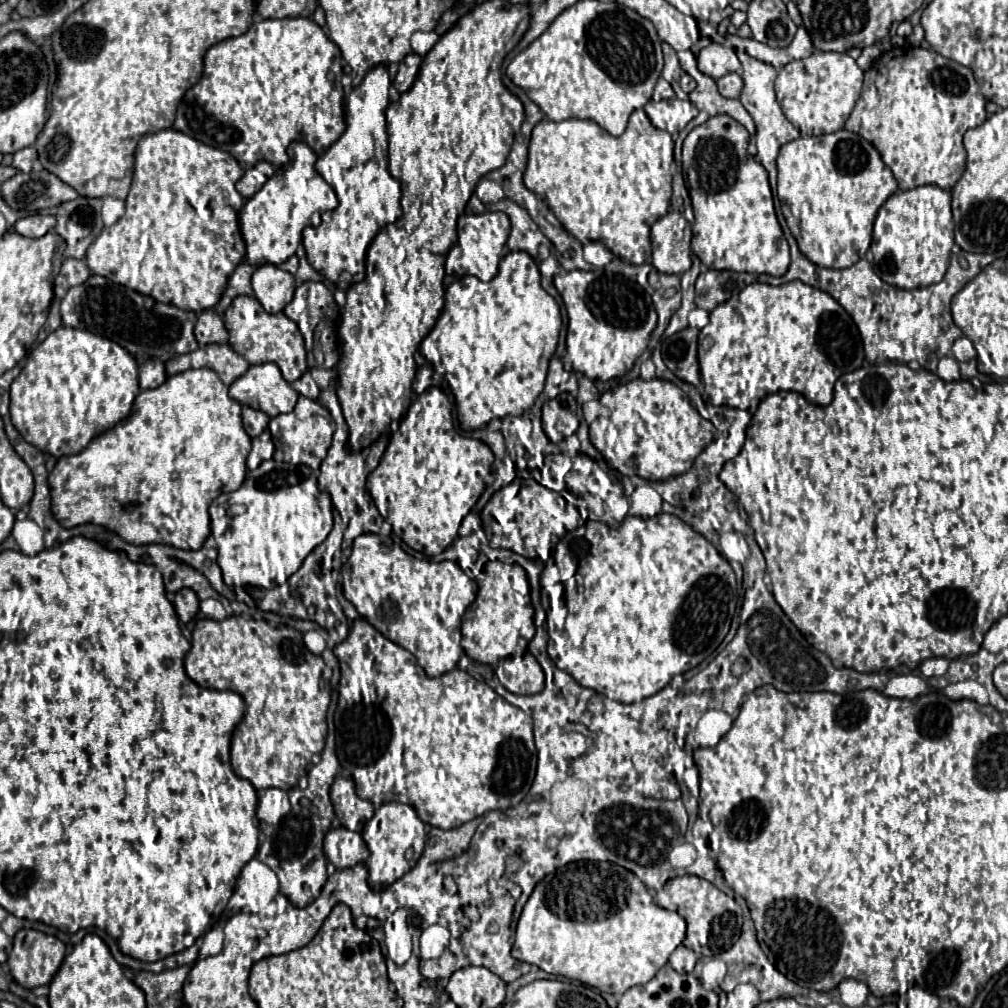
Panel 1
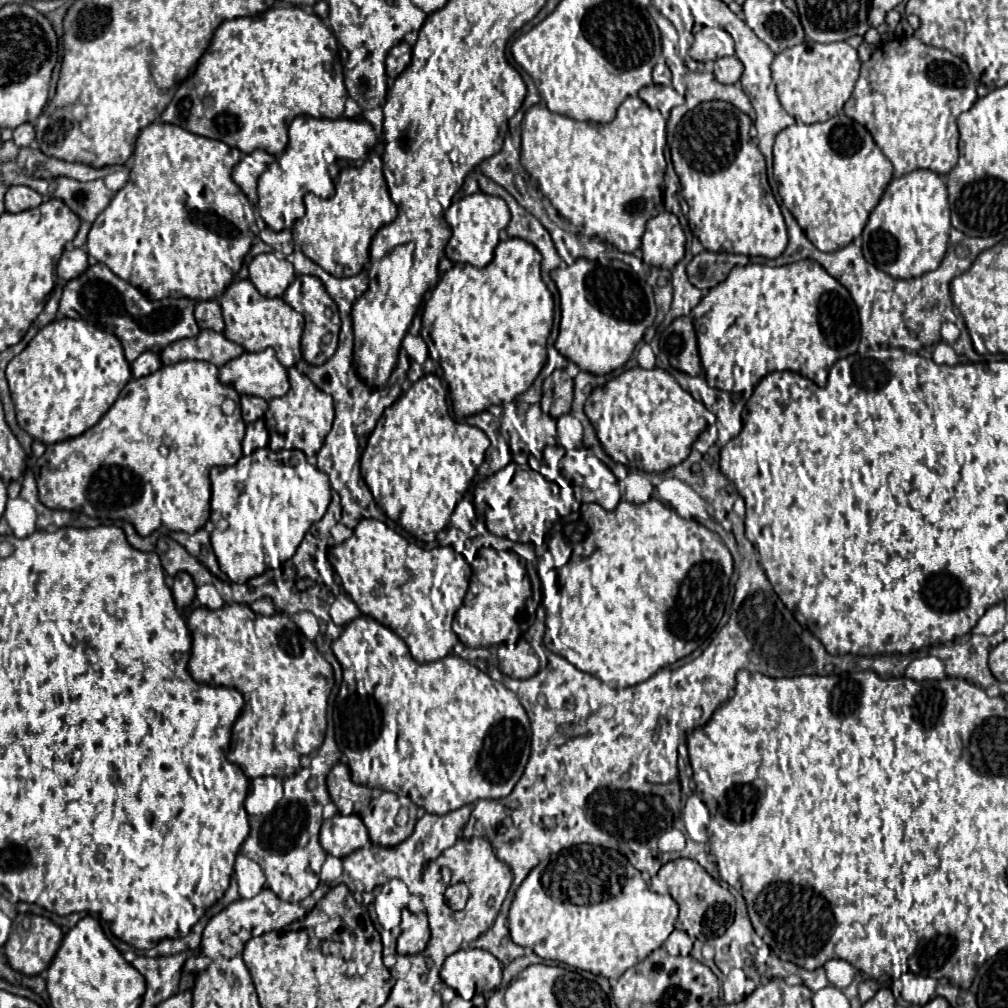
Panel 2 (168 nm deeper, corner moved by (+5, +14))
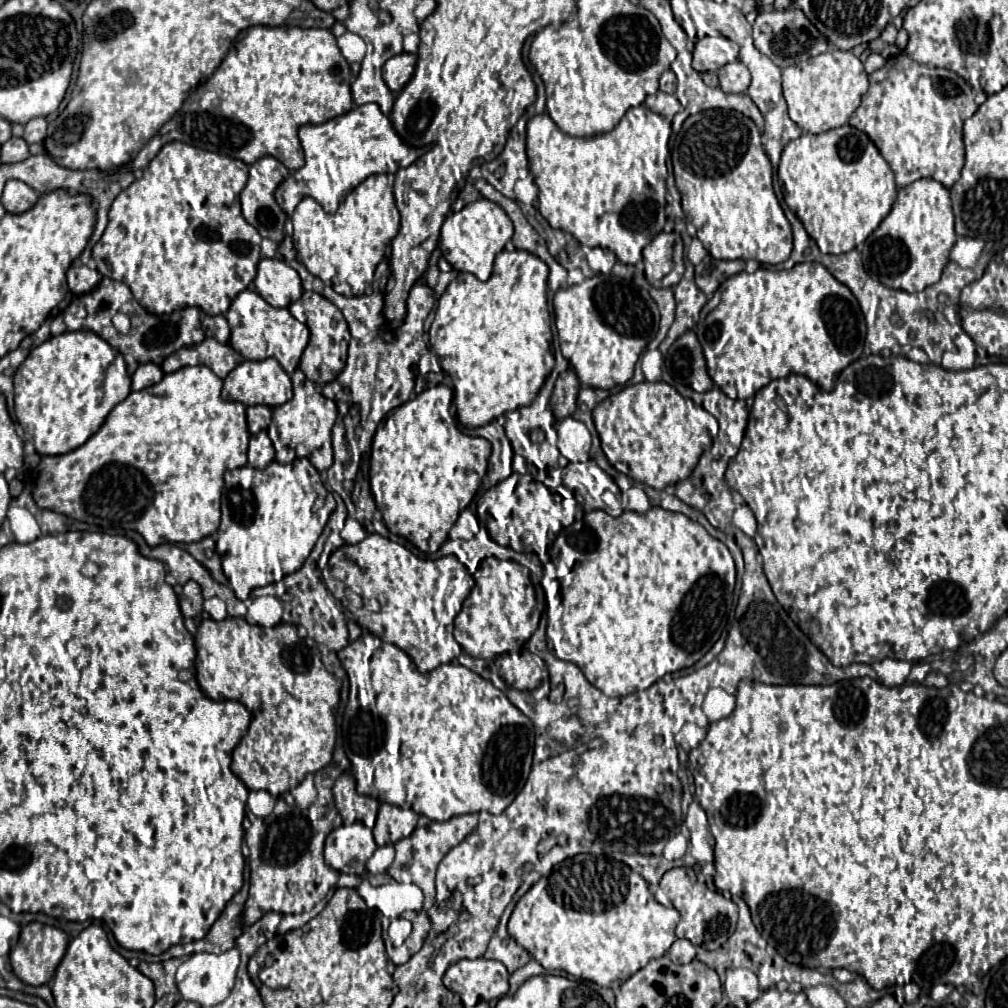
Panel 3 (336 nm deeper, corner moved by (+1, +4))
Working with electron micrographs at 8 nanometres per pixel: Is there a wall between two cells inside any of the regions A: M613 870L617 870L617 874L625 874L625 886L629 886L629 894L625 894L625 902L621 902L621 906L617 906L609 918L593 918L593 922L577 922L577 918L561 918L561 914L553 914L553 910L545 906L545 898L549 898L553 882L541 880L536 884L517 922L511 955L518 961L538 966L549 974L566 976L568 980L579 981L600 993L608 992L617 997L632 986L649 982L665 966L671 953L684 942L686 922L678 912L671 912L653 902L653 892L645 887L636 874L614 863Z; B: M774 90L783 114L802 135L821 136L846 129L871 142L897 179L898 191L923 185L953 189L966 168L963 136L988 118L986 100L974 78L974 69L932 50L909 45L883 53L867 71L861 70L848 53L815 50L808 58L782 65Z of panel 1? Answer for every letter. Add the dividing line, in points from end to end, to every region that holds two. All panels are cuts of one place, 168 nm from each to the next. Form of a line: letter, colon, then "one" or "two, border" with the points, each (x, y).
A: one
B: two, border (864, 71), (859, 97), (844, 122), (844, 128)

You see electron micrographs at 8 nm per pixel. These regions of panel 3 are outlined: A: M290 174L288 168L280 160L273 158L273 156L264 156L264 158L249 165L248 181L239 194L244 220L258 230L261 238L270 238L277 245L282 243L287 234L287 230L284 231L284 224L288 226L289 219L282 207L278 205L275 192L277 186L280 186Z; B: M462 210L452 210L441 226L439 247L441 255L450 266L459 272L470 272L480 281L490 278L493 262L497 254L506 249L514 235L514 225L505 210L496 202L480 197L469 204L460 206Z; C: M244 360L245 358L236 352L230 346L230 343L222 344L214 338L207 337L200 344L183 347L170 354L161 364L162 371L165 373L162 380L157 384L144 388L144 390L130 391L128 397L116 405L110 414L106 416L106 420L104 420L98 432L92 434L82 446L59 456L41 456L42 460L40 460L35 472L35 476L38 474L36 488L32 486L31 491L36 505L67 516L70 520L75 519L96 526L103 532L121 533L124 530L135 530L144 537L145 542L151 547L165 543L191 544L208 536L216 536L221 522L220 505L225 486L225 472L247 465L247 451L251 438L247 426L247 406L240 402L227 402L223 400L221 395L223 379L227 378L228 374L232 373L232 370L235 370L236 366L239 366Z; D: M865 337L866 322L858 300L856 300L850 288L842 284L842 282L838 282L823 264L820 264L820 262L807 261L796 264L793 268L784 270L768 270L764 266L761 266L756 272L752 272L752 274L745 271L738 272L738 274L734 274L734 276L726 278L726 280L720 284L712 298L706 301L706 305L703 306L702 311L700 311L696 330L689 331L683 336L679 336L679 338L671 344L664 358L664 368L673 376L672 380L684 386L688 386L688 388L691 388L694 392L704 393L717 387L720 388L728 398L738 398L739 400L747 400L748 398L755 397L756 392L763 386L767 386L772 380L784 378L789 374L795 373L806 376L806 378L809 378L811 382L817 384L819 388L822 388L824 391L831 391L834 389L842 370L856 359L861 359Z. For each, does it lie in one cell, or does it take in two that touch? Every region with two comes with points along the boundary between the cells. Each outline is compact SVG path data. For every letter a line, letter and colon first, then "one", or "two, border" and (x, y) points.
A: one
B: one
C: two, border (165, 374), (184, 365), (201, 364), (211, 369), (222, 379)
D: two, border (696, 330), (695, 336), (701, 346), (706, 371), (715, 386)

